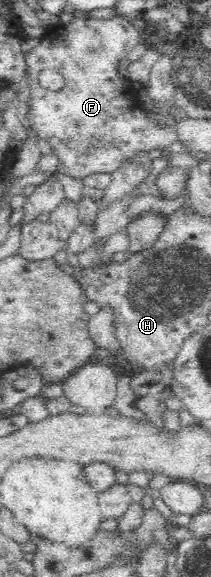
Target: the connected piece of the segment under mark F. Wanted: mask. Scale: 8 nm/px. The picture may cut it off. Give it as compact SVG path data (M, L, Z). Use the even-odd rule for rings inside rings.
M122 16L106 17L106 19L95 19L95 18L73 18L70 23L62 24L59 23L56 26L47 28L47 35L40 39L40 44L35 49L28 53L25 57L25 63L27 69L32 73L32 84L29 89L31 90L31 119L32 124L38 131L40 139L50 144L53 148L53 153L56 153L60 158L60 163L57 167L58 170L72 174L76 178L82 179L86 174L97 171L108 171L113 172L117 169L124 168L130 161L134 161L138 155L144 154L145 152L156 154L158 153L158 147L168 147L172 143L176 142L176 134L174 134L174 127L158 127L154 125L154 121L151 121L146 115L136 108L136 100L134 99L132 85L126 81L124 77L118 75L118 64L120 61L126 59L126 56L140 43L138 40L140 31L136 30L130 22L128 22ZM46 69L56 70L64 76L64 88L60 91L49 91L43 90L39 85L39 75Z

